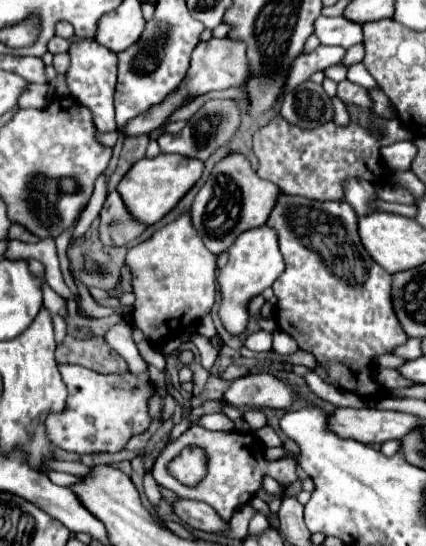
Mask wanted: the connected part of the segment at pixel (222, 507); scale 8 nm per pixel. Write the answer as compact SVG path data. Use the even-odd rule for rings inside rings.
M198 425L190 427L180 439L176 439L176 441L172 441L172 443L166 445L166 449L160 453L160 457L154 463L152 475L158 481L158 485L174 491L176 495L184 495L188 499L200 499L200 501L208 503L222 517L222 521L230 521L232 513L240 505L246 505L258 493L258 489L262 487L264 475L274 477L280 485L286 485L286 487L292 485L298 479L296 477L296 463L292 459L280 459L280 461L272 461L272 463L266 461L264 453L258 447L258 441L256 441L254 435L250 435L250 433L238 433L238 431L232 431L232 433L208 431L208 429L198 427ZM184 447L202 447L204 453L210 459L210 473L206 473L206 477L198 485L194 485L194 487L182 485L168 471L168 463L174 457L178 457Z

